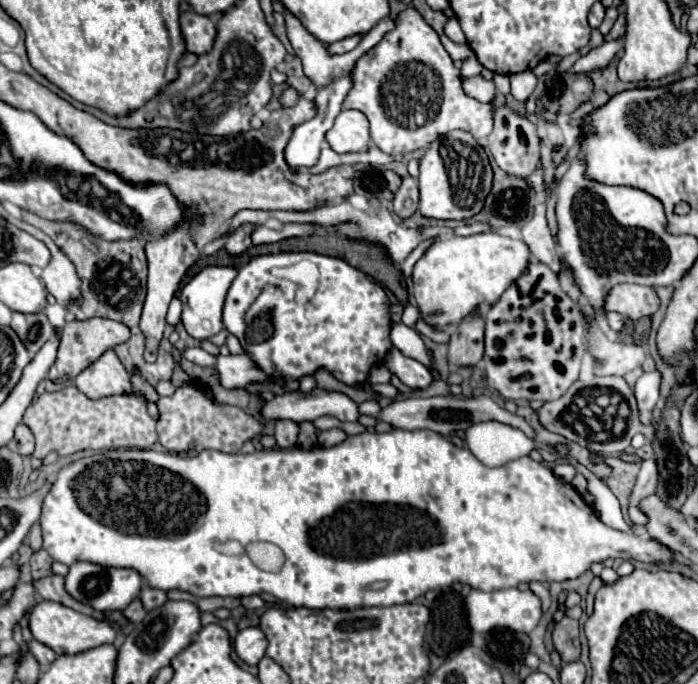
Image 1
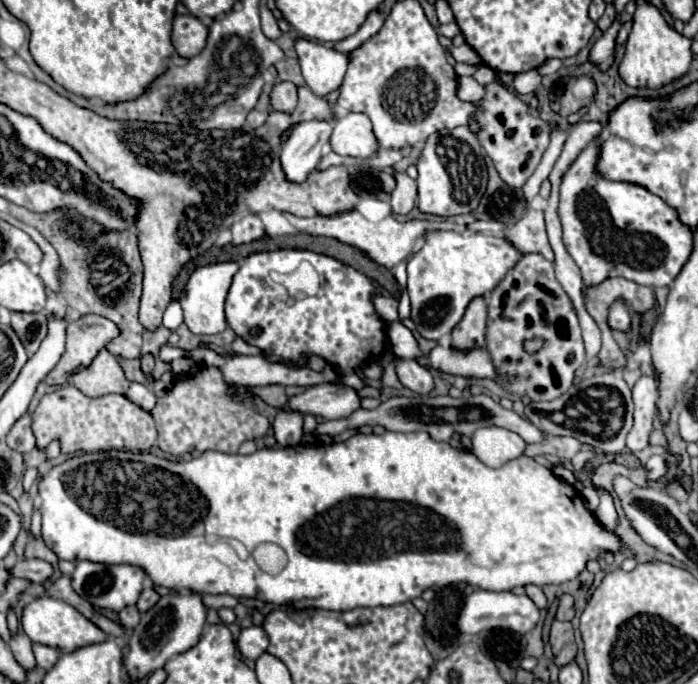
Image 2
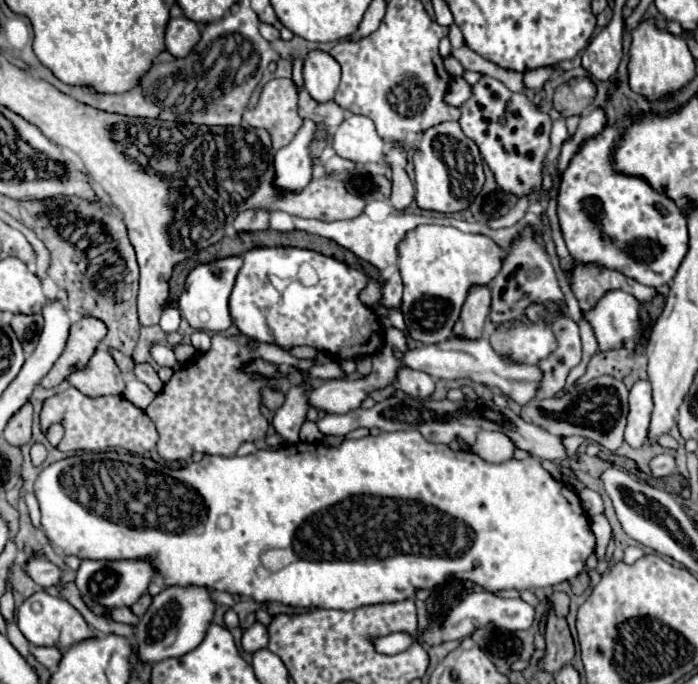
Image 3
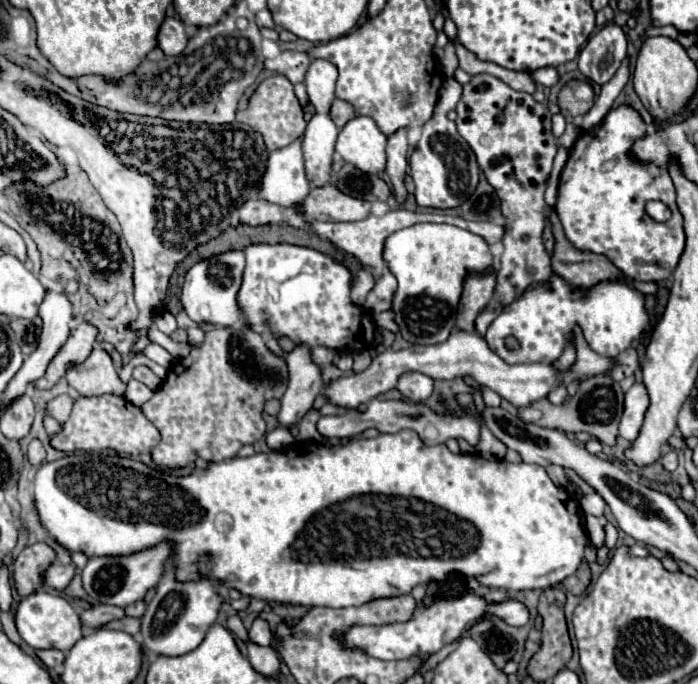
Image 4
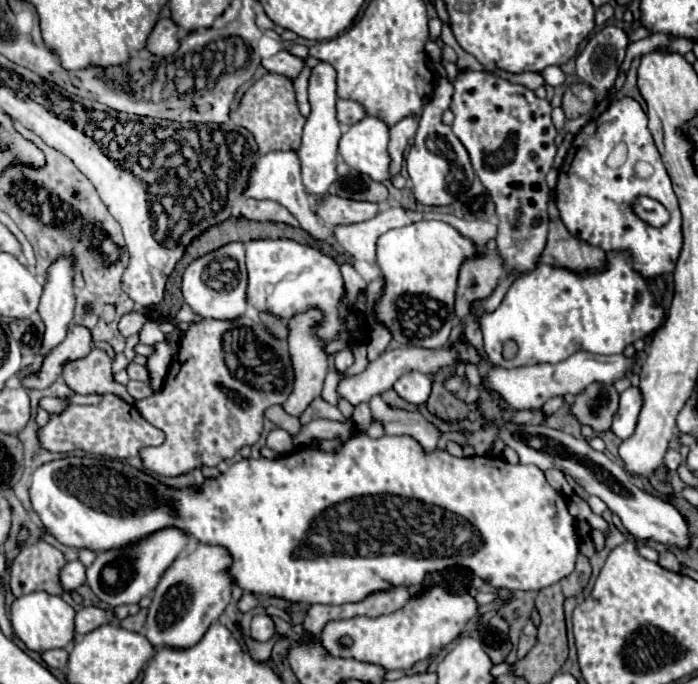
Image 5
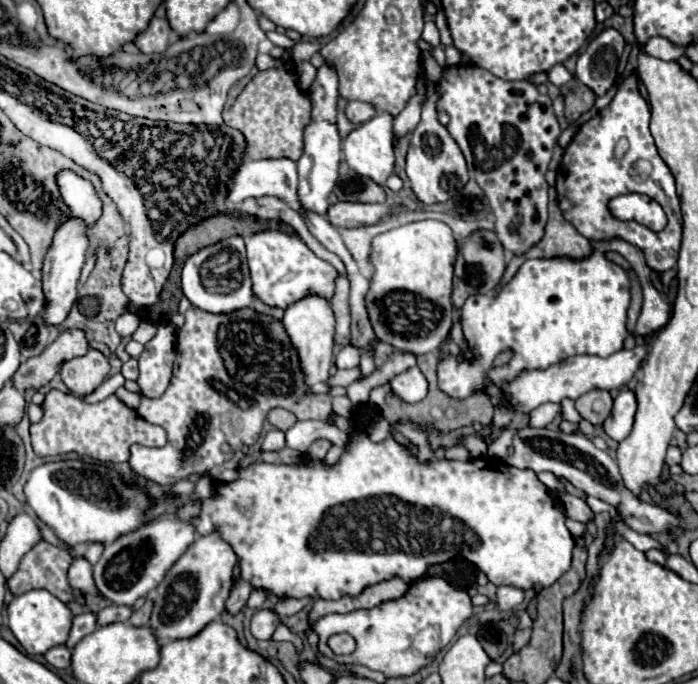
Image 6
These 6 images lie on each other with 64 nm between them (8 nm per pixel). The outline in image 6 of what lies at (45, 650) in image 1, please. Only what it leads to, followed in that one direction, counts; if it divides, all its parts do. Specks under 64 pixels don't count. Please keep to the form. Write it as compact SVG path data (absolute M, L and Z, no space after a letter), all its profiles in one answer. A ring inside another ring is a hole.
M56 646L52 650L48 650L44 654L46 662L54 668L70 668L70 658L72 658L72 652L66 648L66 646Z

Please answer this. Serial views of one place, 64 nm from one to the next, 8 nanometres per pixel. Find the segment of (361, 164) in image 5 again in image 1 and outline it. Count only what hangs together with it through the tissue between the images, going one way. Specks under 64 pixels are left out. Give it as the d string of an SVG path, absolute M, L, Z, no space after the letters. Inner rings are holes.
M342 110L326 134L330 148L338 154L366 152L372 146L368 134L368 118L358 110Z

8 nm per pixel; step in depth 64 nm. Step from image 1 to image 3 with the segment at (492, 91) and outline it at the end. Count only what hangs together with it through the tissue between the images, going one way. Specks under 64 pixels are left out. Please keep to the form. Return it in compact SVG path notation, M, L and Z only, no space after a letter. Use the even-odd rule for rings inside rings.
M452 78L444 102L446 102L446 104L452 104L452 106L460 106L462 102L466 102L466 100L470 98L470 94L472 94L470 90L472 90L472 88L470 88L468 82L464 82L462 78Z

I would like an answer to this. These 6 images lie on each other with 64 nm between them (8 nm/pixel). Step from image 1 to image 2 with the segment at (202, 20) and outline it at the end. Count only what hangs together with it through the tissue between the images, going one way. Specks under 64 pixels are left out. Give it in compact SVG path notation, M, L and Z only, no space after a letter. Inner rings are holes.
M176 16L172 24L172 44L182 58L196 56L206 44L208 28L194 16Z

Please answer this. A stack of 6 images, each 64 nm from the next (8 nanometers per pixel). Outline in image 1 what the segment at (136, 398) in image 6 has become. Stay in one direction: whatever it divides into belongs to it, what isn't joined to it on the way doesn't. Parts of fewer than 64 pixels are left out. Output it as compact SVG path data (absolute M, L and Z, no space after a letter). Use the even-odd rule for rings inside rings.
M108 350L104 352L94 364L90 364L86 370L82 370L74 384L78 390L82 390L88 398L104 398L112 394L130 394L132 382L130 374L118 360L118 356Z

